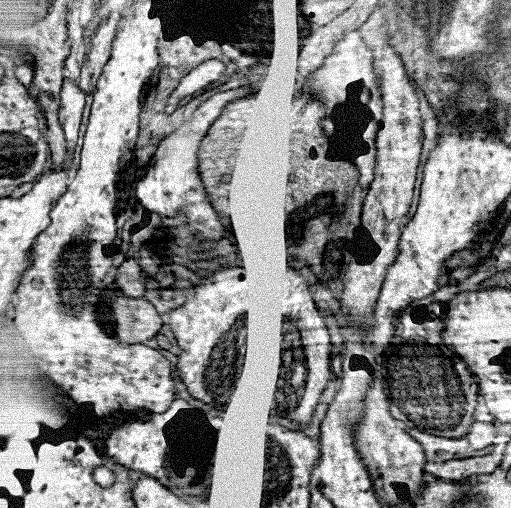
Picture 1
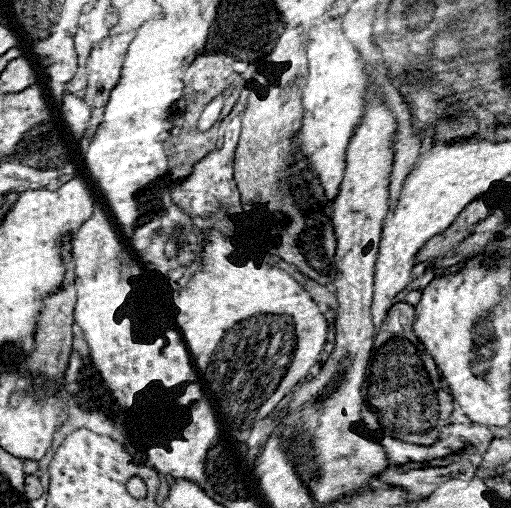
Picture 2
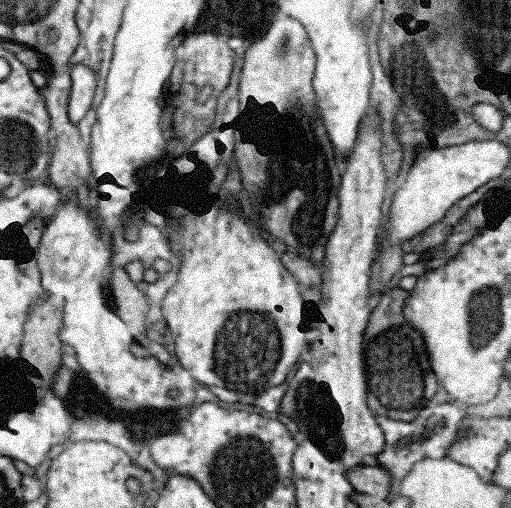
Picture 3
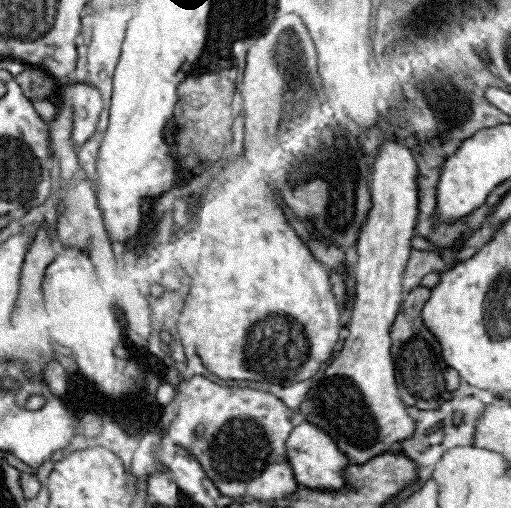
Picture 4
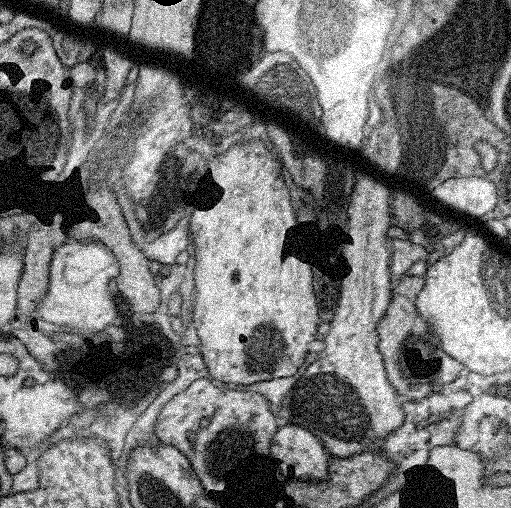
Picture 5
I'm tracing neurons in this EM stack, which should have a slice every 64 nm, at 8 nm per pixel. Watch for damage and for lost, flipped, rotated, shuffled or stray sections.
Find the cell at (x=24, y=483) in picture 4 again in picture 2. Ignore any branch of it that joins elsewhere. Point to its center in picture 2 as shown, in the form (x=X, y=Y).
(x=33, y=490)

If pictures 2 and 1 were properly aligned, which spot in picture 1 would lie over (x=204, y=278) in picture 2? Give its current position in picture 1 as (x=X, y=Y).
(x=189, y=285)

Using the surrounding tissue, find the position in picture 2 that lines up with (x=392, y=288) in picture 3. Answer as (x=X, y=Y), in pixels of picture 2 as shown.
(x=397, y=301)

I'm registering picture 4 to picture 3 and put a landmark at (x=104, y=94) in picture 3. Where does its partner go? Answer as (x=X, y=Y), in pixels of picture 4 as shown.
(x=105, y=123)

